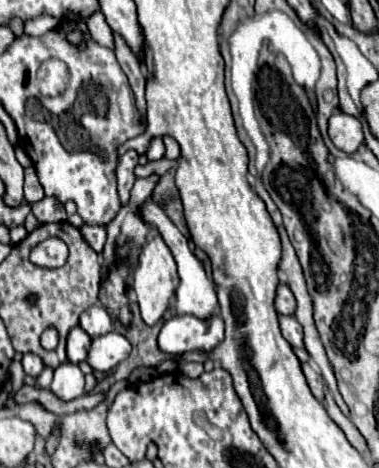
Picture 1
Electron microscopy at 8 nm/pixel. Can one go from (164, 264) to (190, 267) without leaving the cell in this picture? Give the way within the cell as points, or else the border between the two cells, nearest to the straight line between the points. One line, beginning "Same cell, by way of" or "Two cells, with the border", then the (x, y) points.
Two cells, with the border (155, 232), (158, 232), (163, 237), (177, 265), (179, 286), (175, 290), (172, 306)

